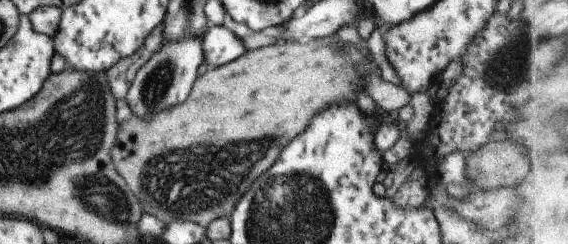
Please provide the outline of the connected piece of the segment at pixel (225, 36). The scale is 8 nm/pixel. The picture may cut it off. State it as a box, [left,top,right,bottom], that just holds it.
[202,25,244,67]

